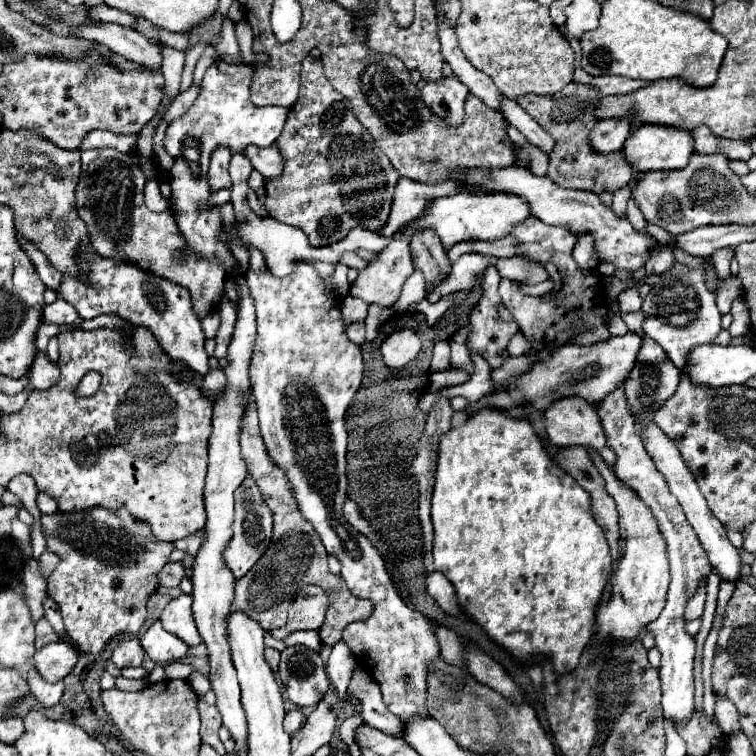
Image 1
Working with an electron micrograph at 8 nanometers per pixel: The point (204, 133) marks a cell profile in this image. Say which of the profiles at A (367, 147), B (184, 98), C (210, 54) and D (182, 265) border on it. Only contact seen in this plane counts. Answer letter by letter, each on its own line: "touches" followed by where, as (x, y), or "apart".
A: touches (283, 126)
B: touches (188, 108)
C: touches (205, 72)
D: touches (191, 249)

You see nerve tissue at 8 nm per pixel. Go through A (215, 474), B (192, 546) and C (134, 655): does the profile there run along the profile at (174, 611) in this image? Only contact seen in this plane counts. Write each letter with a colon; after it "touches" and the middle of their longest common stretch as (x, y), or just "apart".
A: touches (194, 620)
B: apart
C: apart

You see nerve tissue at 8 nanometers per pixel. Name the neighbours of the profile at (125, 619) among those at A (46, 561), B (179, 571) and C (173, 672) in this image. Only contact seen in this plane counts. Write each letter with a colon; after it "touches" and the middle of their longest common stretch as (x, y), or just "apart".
A: touches (58, 560)
B: touches (159, 573)
C: apart

